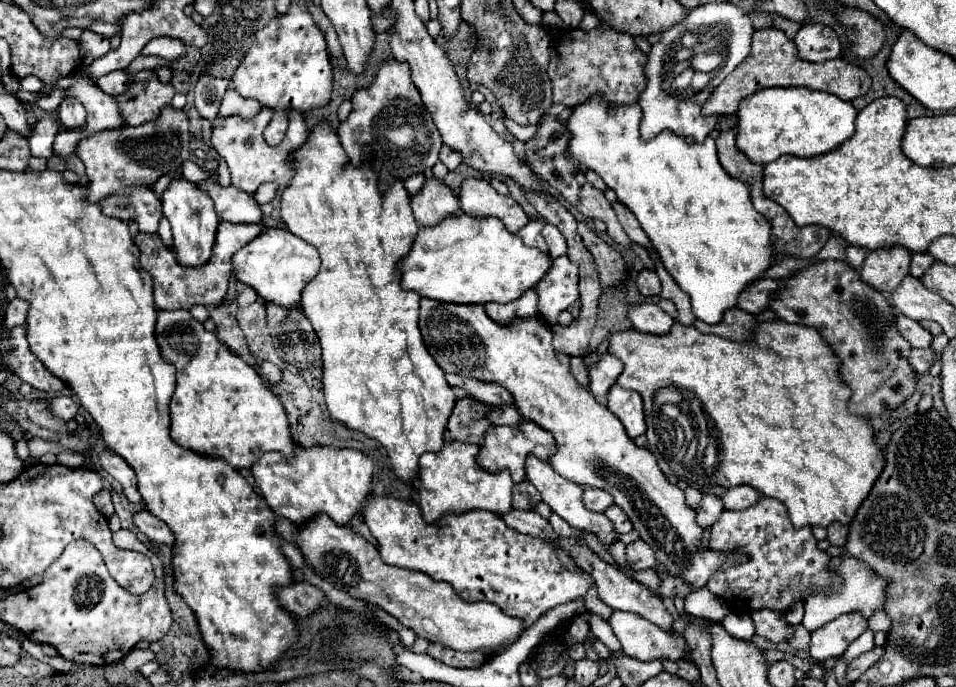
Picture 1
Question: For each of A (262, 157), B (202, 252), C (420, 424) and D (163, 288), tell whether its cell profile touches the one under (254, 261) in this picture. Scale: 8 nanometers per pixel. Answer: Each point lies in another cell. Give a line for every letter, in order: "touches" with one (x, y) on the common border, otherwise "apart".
A: apart
B: apart
C: touches (319, 259)
D: touches (242, 247)

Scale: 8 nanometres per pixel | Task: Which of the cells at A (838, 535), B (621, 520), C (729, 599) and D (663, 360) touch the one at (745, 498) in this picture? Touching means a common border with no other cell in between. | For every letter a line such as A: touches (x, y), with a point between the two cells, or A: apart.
A: apart
B: apart
C: touches (743, 509)
D: touches (747, 485)

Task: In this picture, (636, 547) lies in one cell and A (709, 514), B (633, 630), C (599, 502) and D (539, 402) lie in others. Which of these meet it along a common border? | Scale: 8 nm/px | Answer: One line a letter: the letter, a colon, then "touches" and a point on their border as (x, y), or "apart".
A: apart
B: apart
C: apart
D: touches (652, 548)

